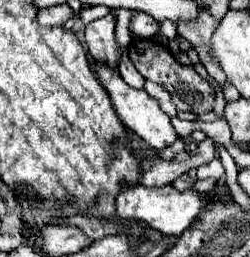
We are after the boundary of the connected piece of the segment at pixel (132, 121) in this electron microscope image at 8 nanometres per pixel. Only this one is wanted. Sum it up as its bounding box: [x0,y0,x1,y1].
[96,65,178,151]

